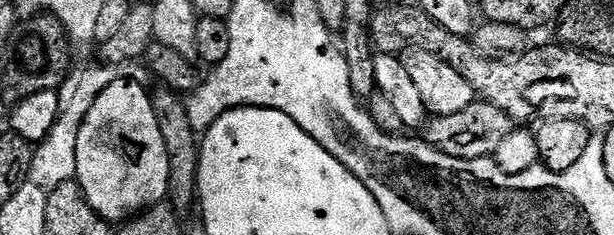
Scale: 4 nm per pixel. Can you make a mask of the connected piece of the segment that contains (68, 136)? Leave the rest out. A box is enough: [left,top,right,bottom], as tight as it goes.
[27,62,119,190]

